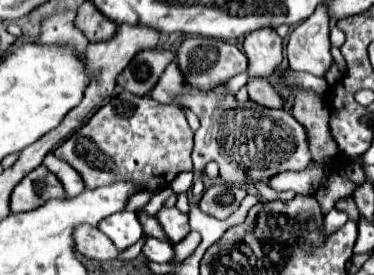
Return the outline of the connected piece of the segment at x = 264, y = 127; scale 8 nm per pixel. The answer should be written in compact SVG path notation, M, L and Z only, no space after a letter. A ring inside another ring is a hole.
M175 62L165 68L155 88L149 92L153 100L171 102L175 96L201 120L201 128L195 132L193 148L193 168L203 170L211 160L221 168L221 176L229 184L239 184L247 180L267 180L269 176L283 170L303 170L311 164L311 154L307 150L303 126L285 110L271 110L253 102L237 104L231 94L217 86L211 92L201 92L183 86L183 76Z

